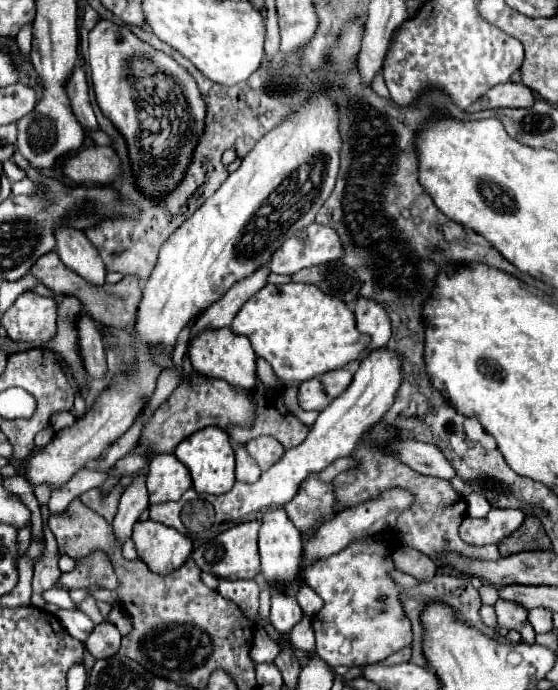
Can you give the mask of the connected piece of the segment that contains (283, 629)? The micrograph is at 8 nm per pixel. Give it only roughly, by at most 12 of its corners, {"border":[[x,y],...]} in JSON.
{"border":[[291,594],[271,596],[271,624],[289,634],[303,612]]}

